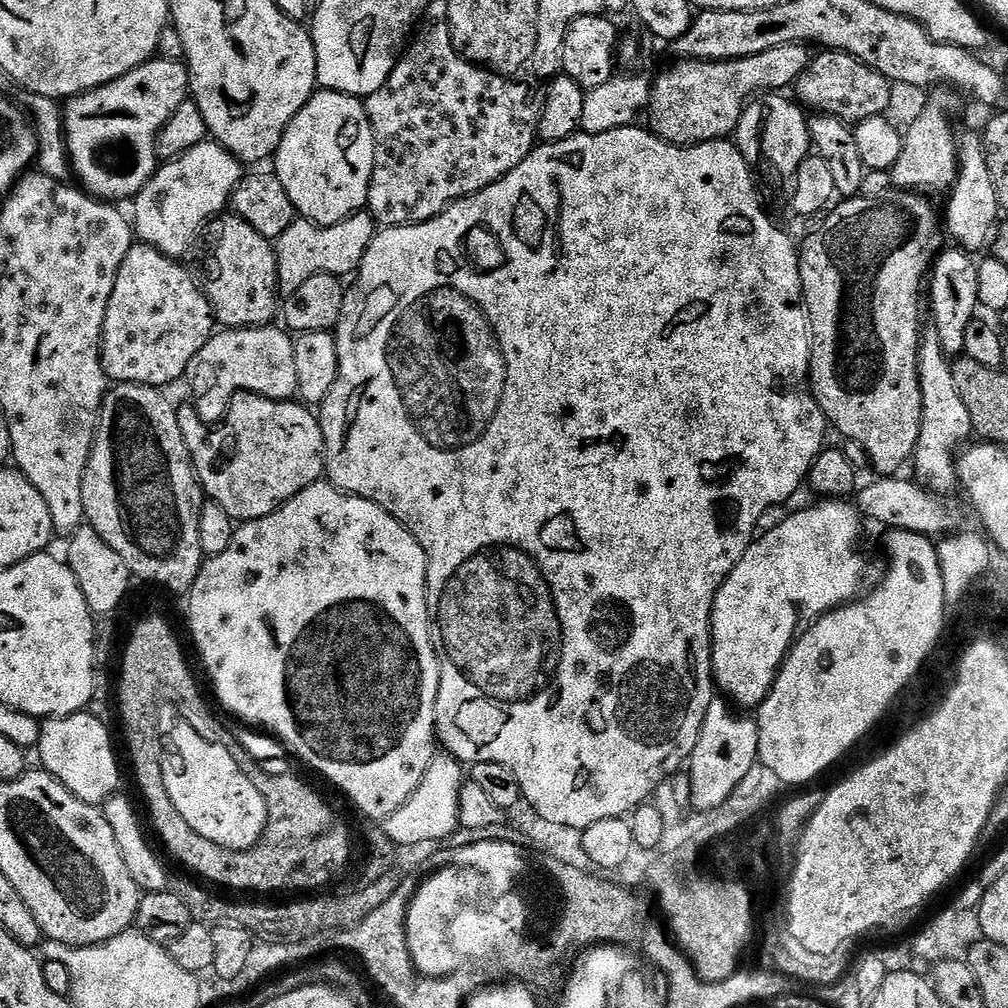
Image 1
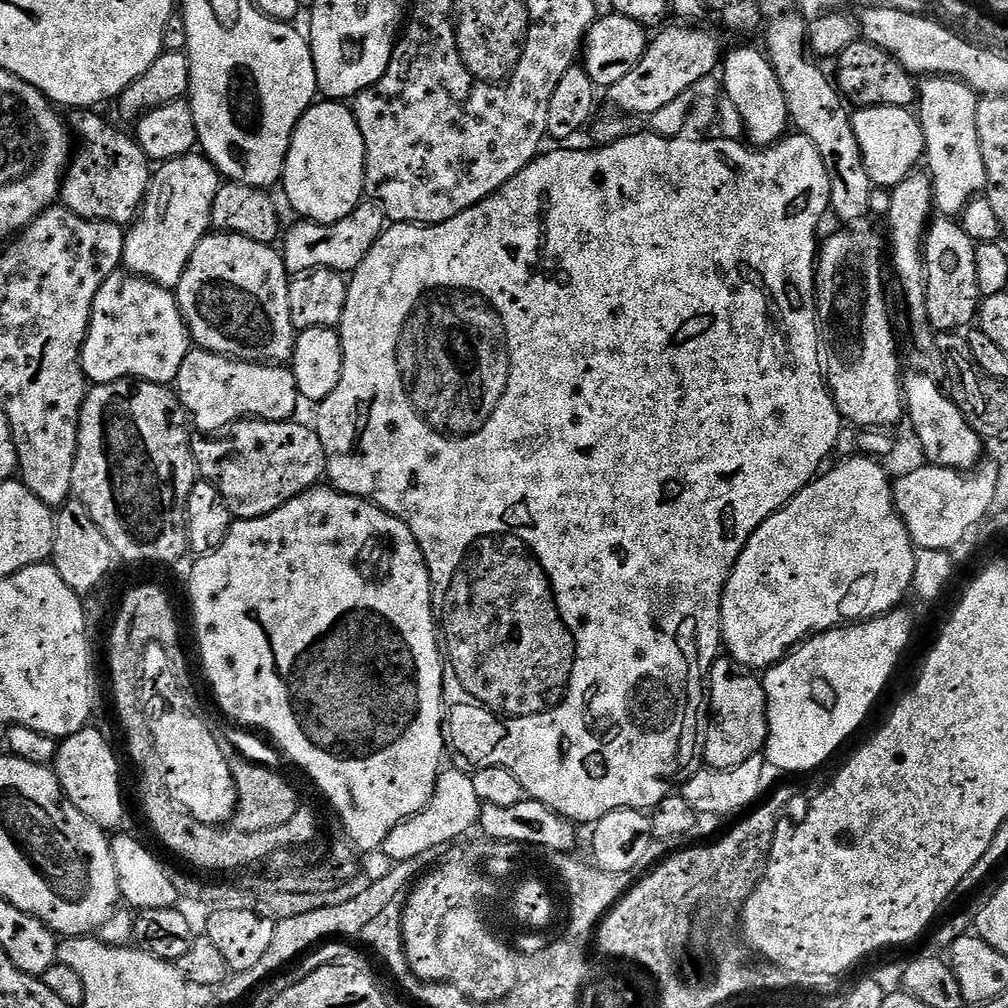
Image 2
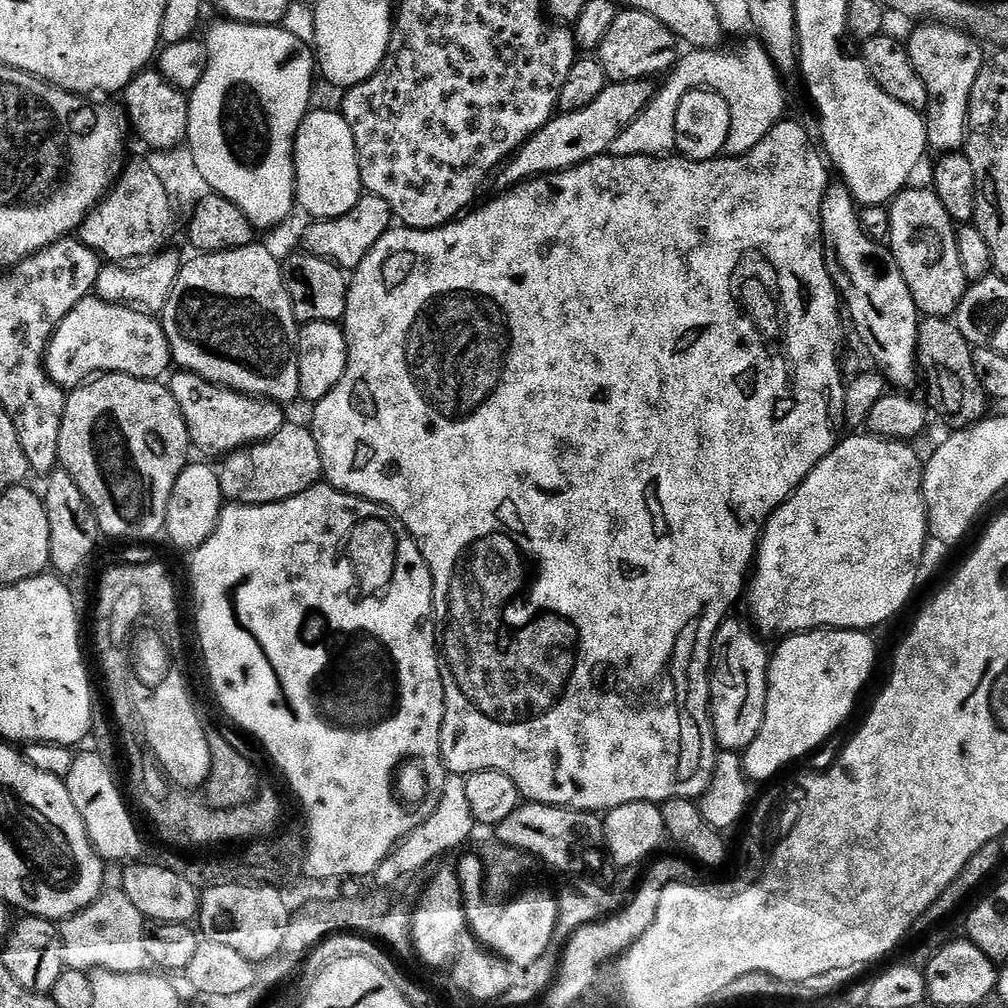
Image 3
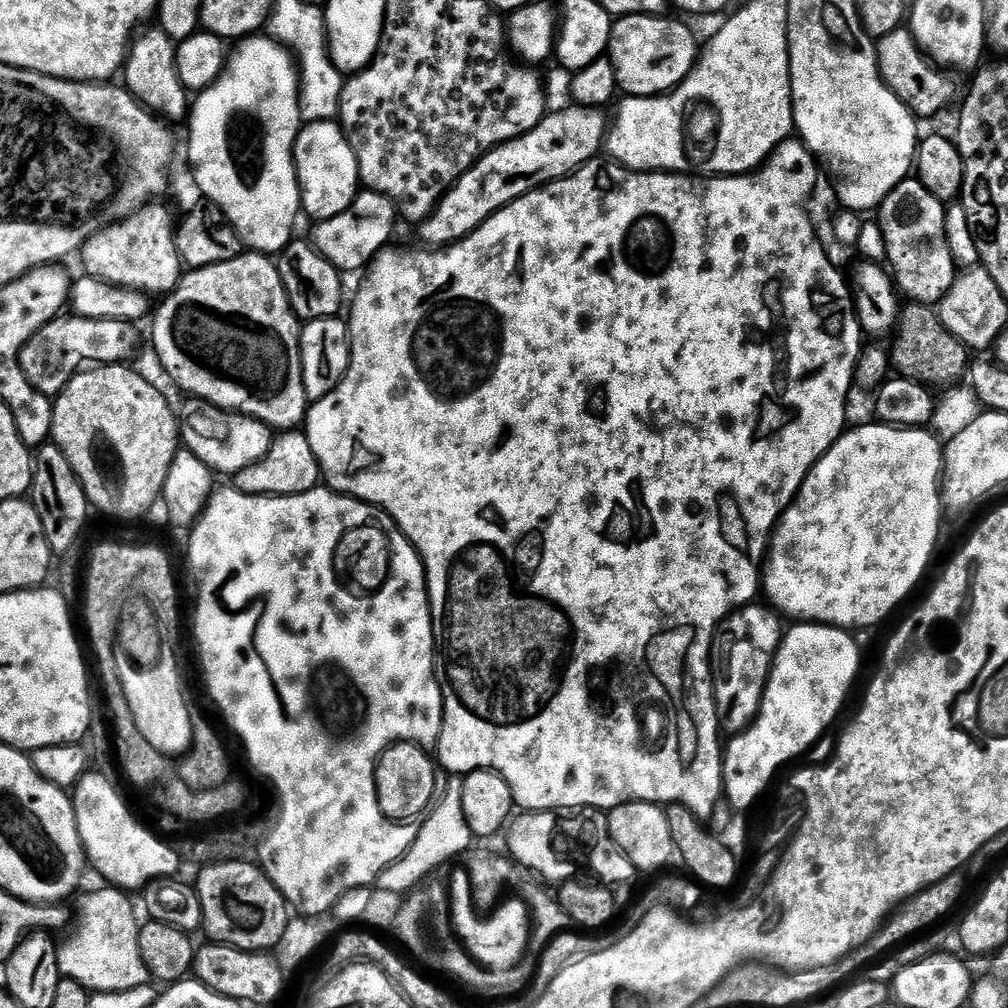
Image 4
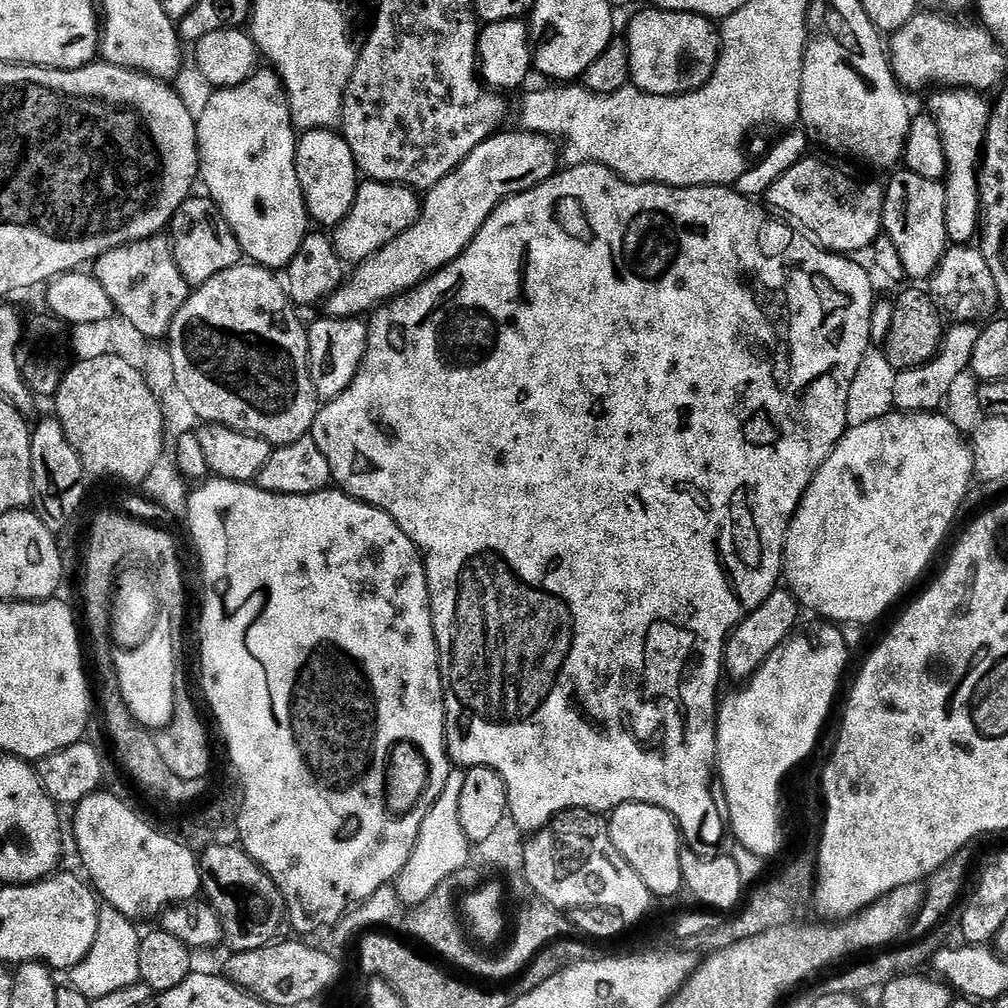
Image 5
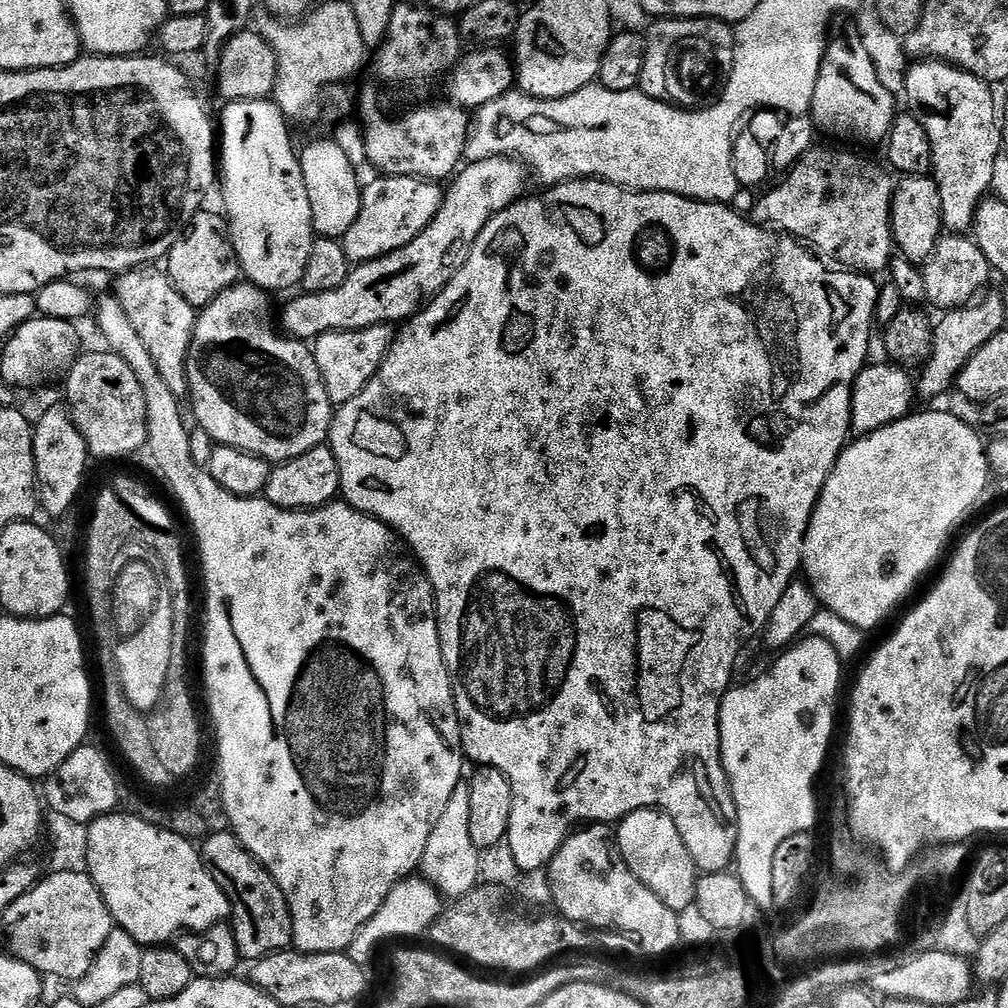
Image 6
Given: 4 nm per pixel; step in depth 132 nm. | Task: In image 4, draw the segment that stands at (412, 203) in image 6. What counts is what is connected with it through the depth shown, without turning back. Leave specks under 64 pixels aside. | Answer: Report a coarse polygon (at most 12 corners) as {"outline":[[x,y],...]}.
{"outline":[[364,190],[310,243],[341,273],[389,247],[398,209]]}

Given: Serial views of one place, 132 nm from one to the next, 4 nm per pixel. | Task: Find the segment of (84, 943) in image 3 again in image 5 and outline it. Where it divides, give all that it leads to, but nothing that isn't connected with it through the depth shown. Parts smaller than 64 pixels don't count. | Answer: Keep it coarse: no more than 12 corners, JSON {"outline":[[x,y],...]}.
{"outline":[[101,907],[67,983],[93,1002],[141,983],[142,932]]}

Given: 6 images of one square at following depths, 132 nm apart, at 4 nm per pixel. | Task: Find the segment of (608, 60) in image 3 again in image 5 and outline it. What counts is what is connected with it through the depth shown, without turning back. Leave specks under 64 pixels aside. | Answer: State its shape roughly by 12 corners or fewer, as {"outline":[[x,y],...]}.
{"outline":[[651,6],[628,24],[631,83],[683,96],[720,61],[709,17]]}

